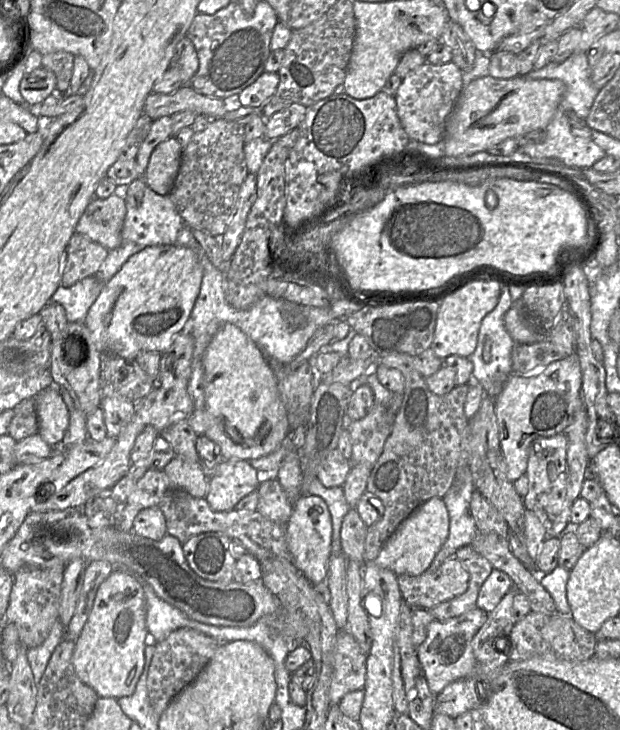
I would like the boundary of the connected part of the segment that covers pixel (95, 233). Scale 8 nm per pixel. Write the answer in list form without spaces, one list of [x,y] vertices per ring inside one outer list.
[[[116,186],[115,192],[106,199],[94,197],[81,215],[75,233],[88,237],[108,251],[118,248],[127,211],[126,188]]]

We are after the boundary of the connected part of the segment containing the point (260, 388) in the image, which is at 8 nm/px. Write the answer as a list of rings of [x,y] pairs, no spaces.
[[[224,323],[203,354],[202,387],[209,426],[204,435],[215,442],[224,460],[257,459],[287,441],[290,426],[274,370],[258,346],[236,325]]]

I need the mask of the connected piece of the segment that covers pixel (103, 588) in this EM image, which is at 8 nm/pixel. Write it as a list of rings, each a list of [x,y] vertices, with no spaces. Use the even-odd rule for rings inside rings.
[[[113,570],[97,590],[91,612],[72,655],[77,677],[91,687],[98,697],[119,699],[134,693],[145,663],[144,647],[148,633],[145,617],[145,595],[139,582],[123,571]]]

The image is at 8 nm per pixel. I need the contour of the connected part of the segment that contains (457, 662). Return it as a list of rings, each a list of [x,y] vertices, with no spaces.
[[[476,607],[460,616],[429,624],[426,639],[415,650],[429,689],[435,696],[451,682],[472,677],[477,672],[478,661],[471,641],[486,619],[487,612]]]

